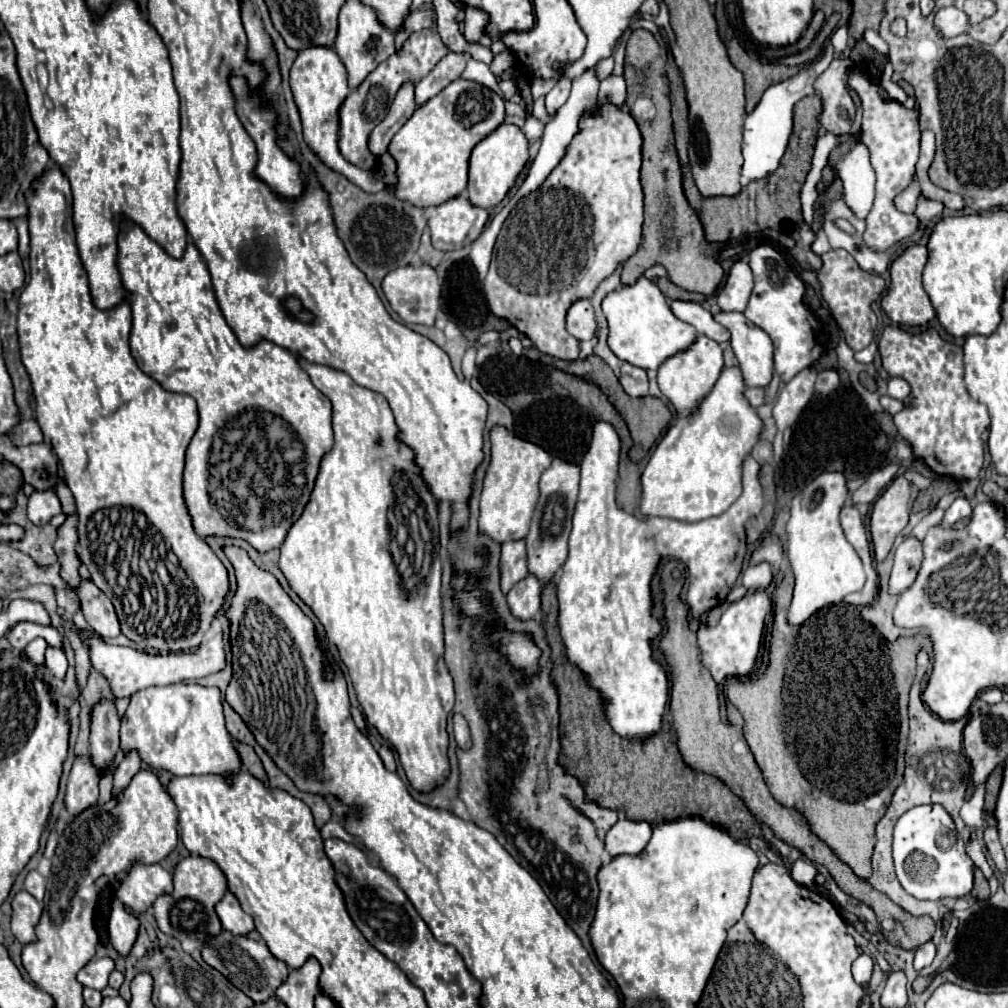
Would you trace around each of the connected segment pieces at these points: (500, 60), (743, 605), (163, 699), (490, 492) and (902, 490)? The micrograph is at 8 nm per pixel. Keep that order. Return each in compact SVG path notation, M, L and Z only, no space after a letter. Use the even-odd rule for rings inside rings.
M511 51L499 53L499 55L495 55L495 59L491 63L491 71L499 77L503 71L507 71L509 67L513 67L513 63L515 63L515 55Z
M765 591L759 593L749 593L745 599L735 601L721 621L715 627L707 627L701 623L699 629L699 647L701 653L705 655L705 665L709 667L713 679L721 683L727 675L749 675L753 671L759 645L763 638L763 625L765 625L765 615L771 613L773 609L772 600L767 597Z
M165 685L149 687L137 691L131 697L127 713L121 719L121 751L123 755L137 751L141 761L155 771L169 771L171 775L207 775L207 773L225 773L239 771L241 759L233 747L233 739L225 729L221 691L217 687L203 685Z
M497 425L491 431L491 463L487 467L479 505L479 533L489 535L495 543L519 541L529 533L533 509L539 499L539 477L551 465L551 455L539 445L523 441Z
M899 475L873 503L869 529L877 563L881 563L887 557L895 537L907 525L911 505L909 499L911 499L911 483L907 481L907 477Z

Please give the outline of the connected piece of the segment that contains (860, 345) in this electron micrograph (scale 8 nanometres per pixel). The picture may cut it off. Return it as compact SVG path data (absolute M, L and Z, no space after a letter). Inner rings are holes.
M843 249L829 251L821 259L823 259L823 267L819 269L817 275L819 275L821 287L823 287L823 299L827 301L827 305L831 307L833 317L837 319L839 327L843 329L847 345L853 351L861 351L873 341L873 335L875 335L873 327L877 323L877 317L871 311L871 303L877 301L879 295L883 293L885 279L881 275L877 275L877 273L863 271L857 265L857 261Z

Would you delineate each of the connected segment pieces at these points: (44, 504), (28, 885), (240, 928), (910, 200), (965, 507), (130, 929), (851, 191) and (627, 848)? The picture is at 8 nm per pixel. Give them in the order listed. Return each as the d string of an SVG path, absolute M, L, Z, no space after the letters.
M35 491L27 503L27 517L33 525L41 527L51 521L51 517L61 513L61 503L53 491Z
M29 871L25 879L25 891L29 891L41 903L45 895L45 877L39 871Z
M227 891L225 897L215 905L215 911L221 919L223 929L231 931L233 935L247 935L249 931L255 929L253 919L241 909L239 899L231 891Z
M913 175L913 181L909 183L909 187L895 199L895 205L899 211L903 213L913 213L917 207L917 199L919 199L919 179L917 175Z
M959 497L959 499L955 499L953 505L945 511L939 527L951 529L957 521L961 521L961 519L965 519L965 517L969 517L969 515L971 515L971 505L969 505L969 501L967 501L965 497Z
M115 899L107 927L109 927L109 941L117 949L117 953L121 957L129 955L133 943L137 941L137 931L139 931L137 915L129 913L125 905Z
M857 143L847 155L839 157L835 169L843 181L847 205L859 219L865 219L875 197L875 171L869 163L869 149Z
M625 815L609 829L605 837L605 849L611 857L639 855L651 839L651 825L645 821L629 821Z

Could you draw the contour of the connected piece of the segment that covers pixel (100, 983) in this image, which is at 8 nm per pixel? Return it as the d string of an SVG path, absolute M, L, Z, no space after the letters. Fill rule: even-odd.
M109 957L105 959L91 959L79 973L77 973L77 981L83 987L91 987L97 991L103 991L107 987L107 977L109 973L115 969L113 961Z

